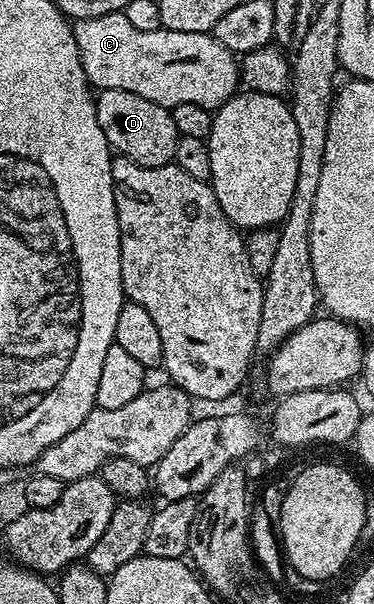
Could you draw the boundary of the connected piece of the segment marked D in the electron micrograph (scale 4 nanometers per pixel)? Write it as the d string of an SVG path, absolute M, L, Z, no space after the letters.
M106 89L95 96L98 125L102 125L102 133L106 133L106 141L117 156L134 161L143 167L166 167L176 158L176 126L171 110L162 105L154 105L154 101L146 101L146 97L138 97L138 93L126 93L126 89Z

